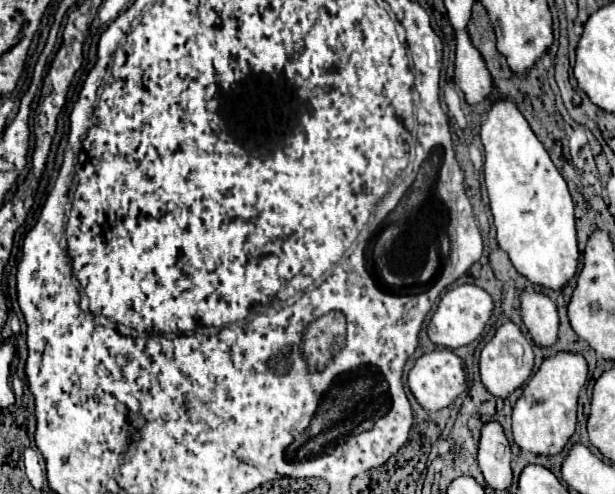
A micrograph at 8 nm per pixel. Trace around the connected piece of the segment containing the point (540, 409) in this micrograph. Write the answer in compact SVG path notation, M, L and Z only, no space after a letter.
M556 352L544 358L538 372L528 380L512 410L512 436L520 450L550 456L558 454L576 430L578 392L588 378L588 366L578 352Z

